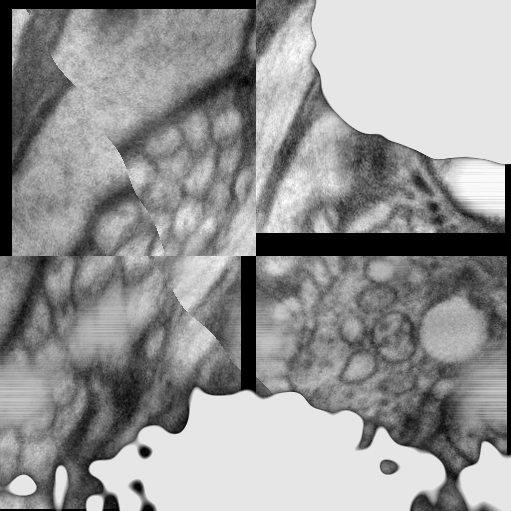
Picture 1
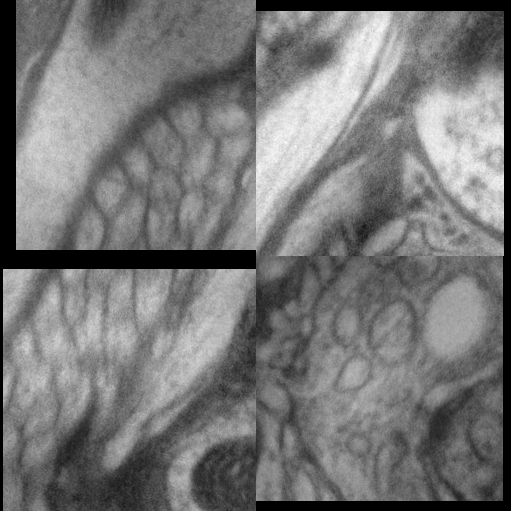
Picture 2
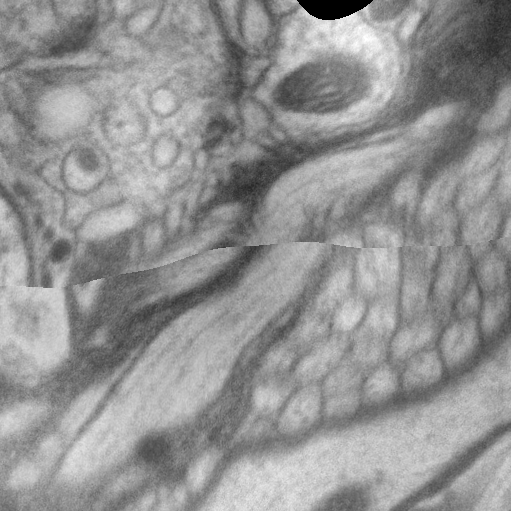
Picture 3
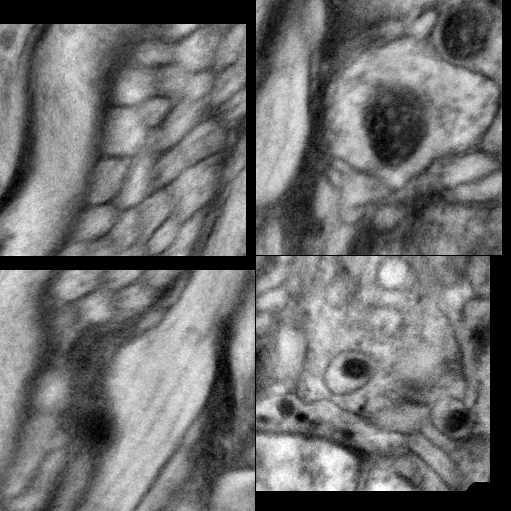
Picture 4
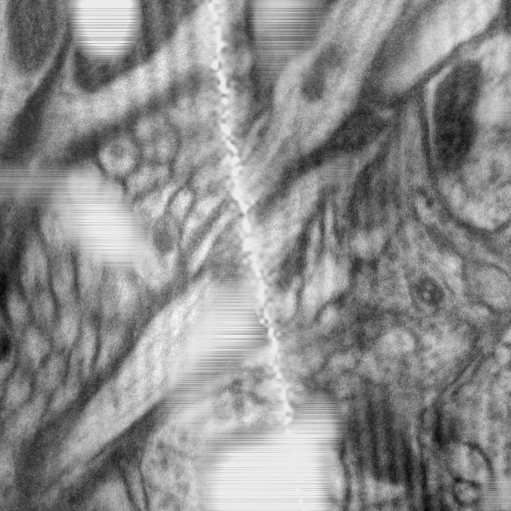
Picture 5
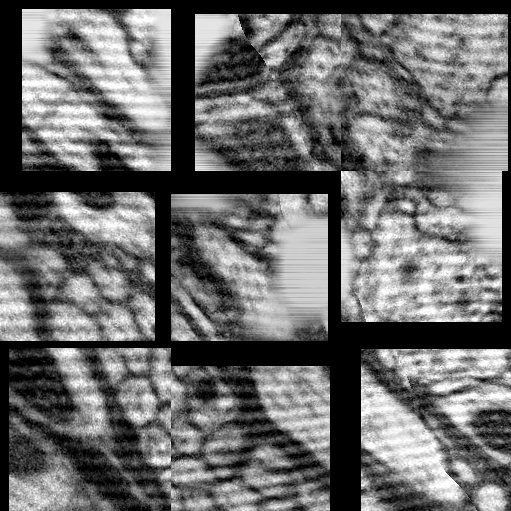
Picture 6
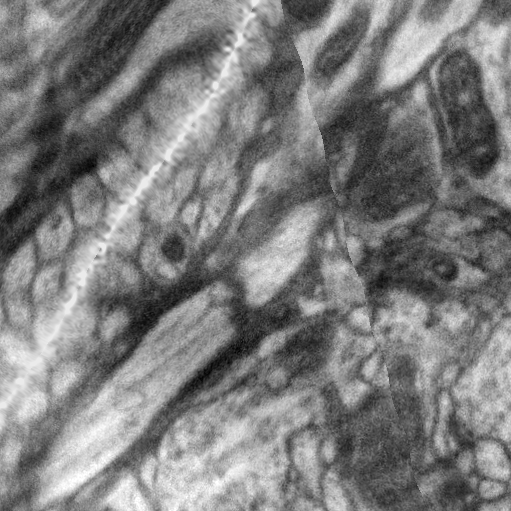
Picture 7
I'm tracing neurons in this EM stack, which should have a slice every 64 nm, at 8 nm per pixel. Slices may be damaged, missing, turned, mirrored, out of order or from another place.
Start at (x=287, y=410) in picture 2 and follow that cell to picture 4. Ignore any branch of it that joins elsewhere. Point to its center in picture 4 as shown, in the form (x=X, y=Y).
(x=360, y=188)

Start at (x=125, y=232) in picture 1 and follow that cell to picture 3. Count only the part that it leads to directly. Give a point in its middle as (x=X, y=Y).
(x=422, y=371)

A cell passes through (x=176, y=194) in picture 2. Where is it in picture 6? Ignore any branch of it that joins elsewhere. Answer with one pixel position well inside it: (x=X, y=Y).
(x=162, y=372)

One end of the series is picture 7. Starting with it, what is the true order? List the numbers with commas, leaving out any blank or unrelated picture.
7, 6, 5, 4, 3, 2, 1

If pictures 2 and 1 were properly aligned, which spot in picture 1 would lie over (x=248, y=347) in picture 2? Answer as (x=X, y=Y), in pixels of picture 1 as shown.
(x=223, y=304)

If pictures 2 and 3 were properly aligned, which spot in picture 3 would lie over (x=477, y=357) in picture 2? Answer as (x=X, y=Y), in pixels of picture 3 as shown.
(x=44, y=74)

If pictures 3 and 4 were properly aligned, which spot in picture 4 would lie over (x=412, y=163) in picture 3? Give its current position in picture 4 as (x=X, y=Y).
(x=276, y=63)

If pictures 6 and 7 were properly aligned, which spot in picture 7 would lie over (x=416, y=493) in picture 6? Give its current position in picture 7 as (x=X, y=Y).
(x=56, y=451)

